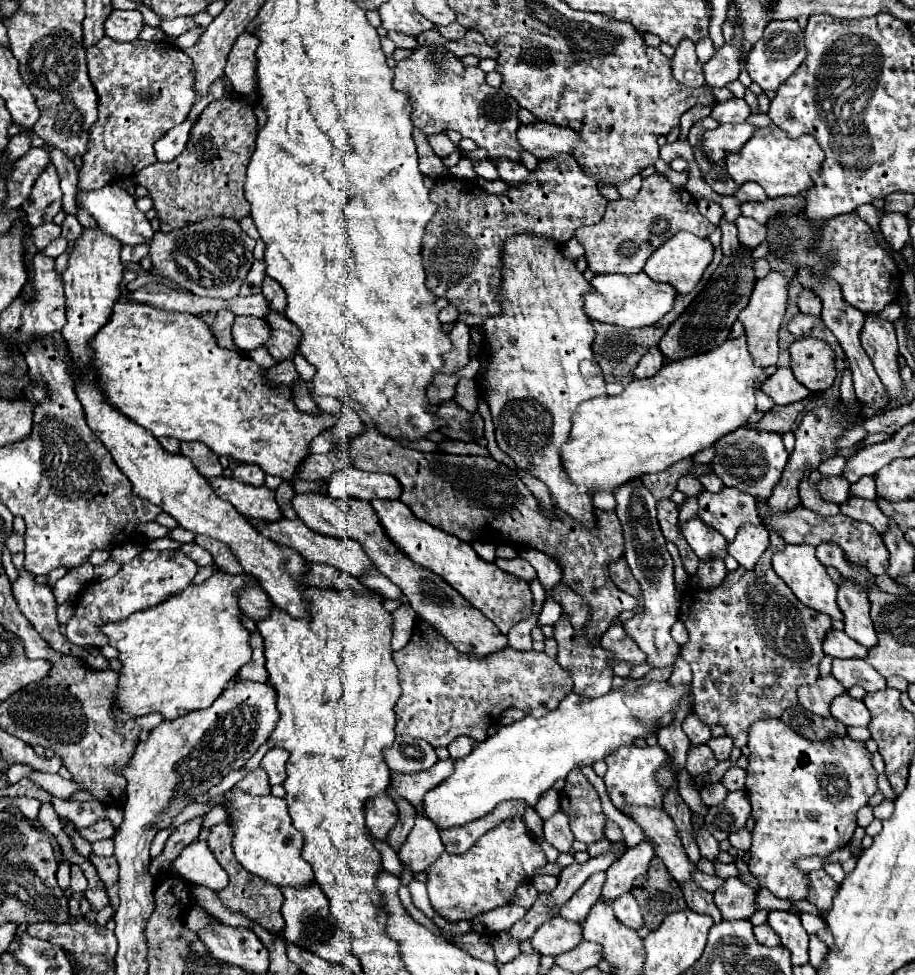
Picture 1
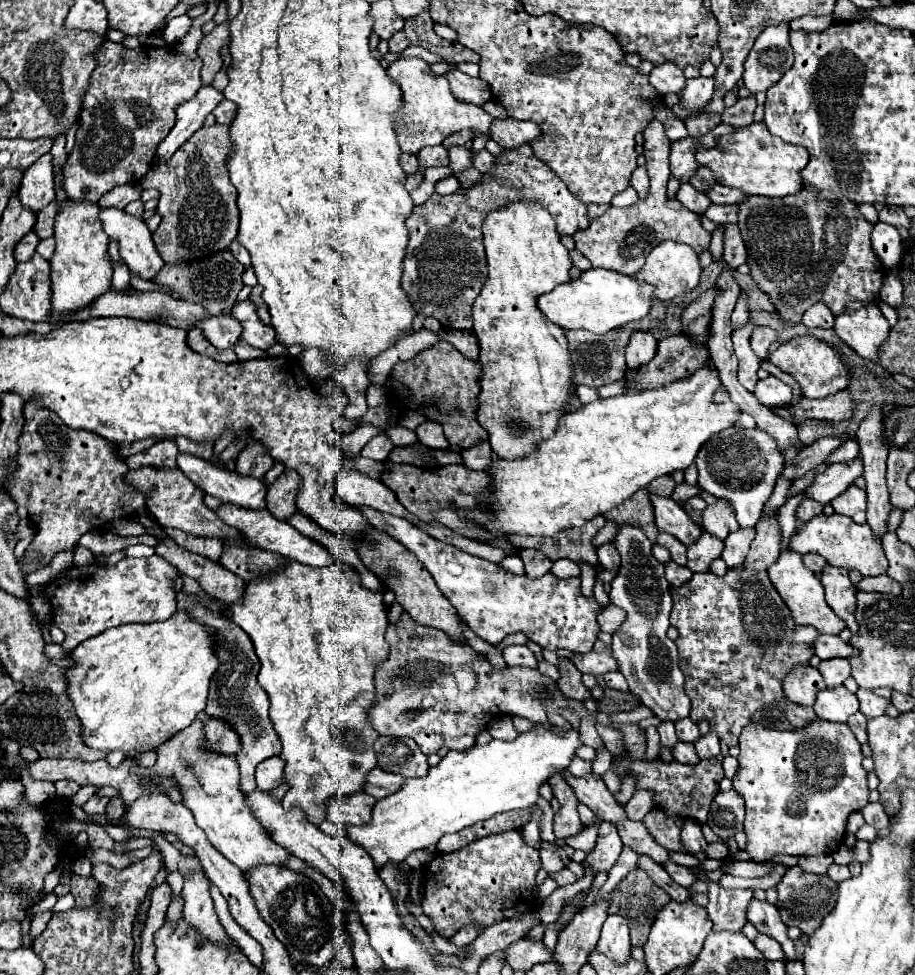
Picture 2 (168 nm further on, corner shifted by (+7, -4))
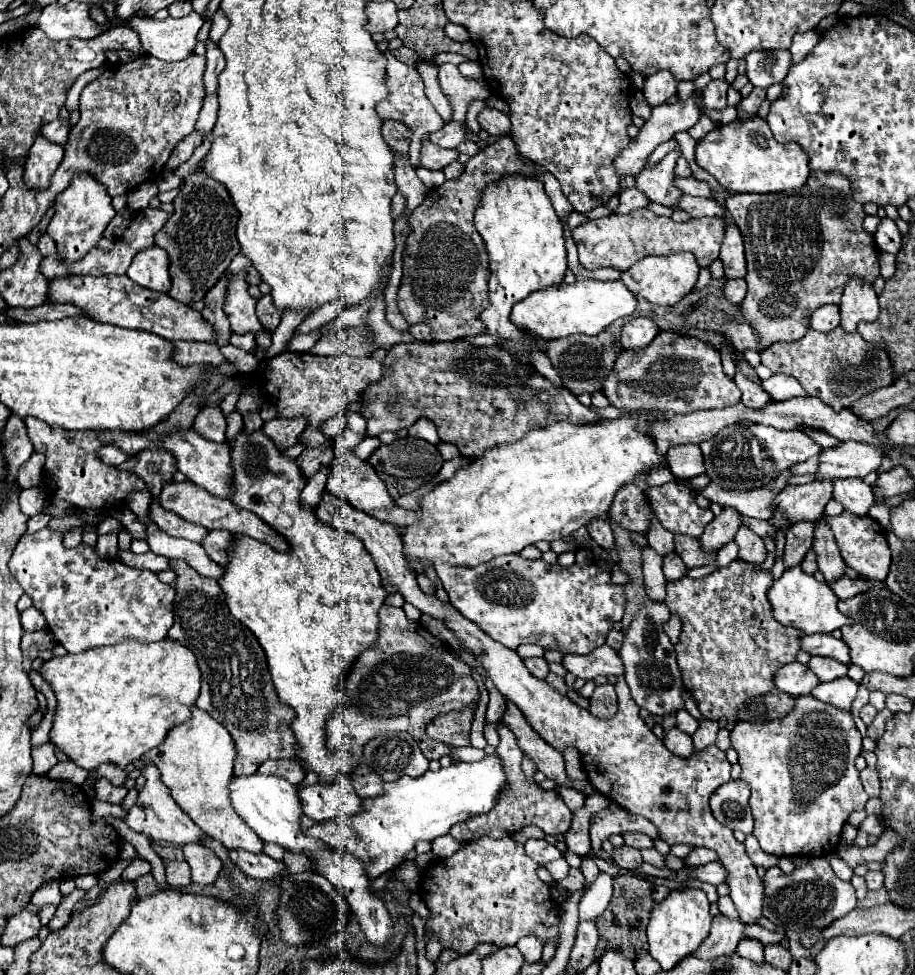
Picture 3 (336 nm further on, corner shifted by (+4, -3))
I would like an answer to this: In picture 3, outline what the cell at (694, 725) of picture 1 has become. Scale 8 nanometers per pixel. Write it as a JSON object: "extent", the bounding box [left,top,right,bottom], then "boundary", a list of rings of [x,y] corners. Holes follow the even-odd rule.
{"extent":[677,709,699,735],"boundary":[[[685,709],[677,711],[677,729],[679,731],[683,731],[687,735],[693,735],[697,731],[697,727],[699,727],[699,723]]]}

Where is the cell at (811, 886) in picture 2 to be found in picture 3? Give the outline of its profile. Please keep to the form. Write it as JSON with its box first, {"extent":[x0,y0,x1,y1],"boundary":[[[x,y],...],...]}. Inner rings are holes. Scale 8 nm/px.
{"extent":[763,857,857,933],"boundary":[[[811,857],[807,865],[795,869],[793,873],[777,873],[777,867],[765,873],[765,895],[763,913],[775,925],[783,925],[797,933],[821,933],[833,921],[845,917],[857,907],[857,895],[851,883],[841,881],[825,857]]]}

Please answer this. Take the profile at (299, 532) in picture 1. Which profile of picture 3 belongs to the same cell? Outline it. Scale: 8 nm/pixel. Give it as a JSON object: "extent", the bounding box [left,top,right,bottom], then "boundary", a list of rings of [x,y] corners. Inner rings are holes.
{"extent":[159,481,289,551],"boundary":[[[185,481],[185,483],[167,483],[167,487],[161,491],[161,495],[159,495],[159,503],[167,509],[167,511],[173,511],[175,515],[179,515],[181,519],[185,519],[185,521],[189,521],[189,523],[195,523],[195,525],[203,525],[203,527],[207,527],[209,531],[213,531],[213,529],[225,529],[225,531],[231,531],[233,535],[249,535],[249,537],[253,537],[253,539],[257,539],[257,541],[263,541],[263,543],[267,543],[267,545],[271,545],[273,549],[277,549],[277,551],[287,551],[289,549],[289,543],[287,543],[287,539],[281,535],[281,533],[277,533],[277,531],[273,531],[263,519],[259,519],[255,513],[251,513],[251,511],[247,511],[247,509],[241,509],[241,507],[237,507],[235,503],[231,503],[231,501],[227,501],[227,499],[219,499],[219,497],[215,497],[215,495],[211,495],[211,493],[207,493],[205,489],[201,489],[201,487],[197,487],[195,483],[191,483],[191,481]]]}

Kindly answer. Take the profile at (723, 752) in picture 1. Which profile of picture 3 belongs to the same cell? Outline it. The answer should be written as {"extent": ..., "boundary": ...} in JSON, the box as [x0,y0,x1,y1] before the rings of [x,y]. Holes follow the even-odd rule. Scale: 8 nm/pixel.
{"extent":[693,721,719,751],"boundary":[[[701,721],[699,723],[699,729],[695,731],[695,735],[693,735],[693,745],[695,745],[695,749],[697,751],[703,751],[703,749],[707,749],[709,745],[713,745],[715,743],[715,739],[717,739],[717,731],[719,731],[719,727],[717,727],[717,721]]]}

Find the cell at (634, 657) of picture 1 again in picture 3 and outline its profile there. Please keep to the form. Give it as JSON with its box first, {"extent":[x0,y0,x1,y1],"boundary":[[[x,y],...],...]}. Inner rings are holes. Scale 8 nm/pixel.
{"extent":[563,643,623,679],"boundary":[[[607,643],[591,651],[589,655],[565,655],[563,667],[581,679],[595,679],[597,675],[621,675],[623,663]]]}

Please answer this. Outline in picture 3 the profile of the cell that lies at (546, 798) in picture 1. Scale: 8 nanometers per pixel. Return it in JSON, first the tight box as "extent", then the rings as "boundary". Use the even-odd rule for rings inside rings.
{"extent":[525,839,561,865],"boundary":[[[527,839],[525,841],[525,851],[539,865],[545,865],[547,861],[553,861],[553,859],[561,857],[561,851],[555,845],[543,841],[543,839]]]}

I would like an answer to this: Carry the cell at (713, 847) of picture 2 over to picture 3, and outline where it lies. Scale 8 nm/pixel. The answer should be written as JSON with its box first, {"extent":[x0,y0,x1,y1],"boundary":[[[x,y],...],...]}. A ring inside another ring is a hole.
{"extent":[685,847,717,865],"boundary":[[[695,847],[691,851],[691,855],[687,855],[685,859],[685,865],[705,865],[705,863],[711,863],[711,861],[717,861],[717,853],[711,851],[711,849],[705,849],[705,847]]]}

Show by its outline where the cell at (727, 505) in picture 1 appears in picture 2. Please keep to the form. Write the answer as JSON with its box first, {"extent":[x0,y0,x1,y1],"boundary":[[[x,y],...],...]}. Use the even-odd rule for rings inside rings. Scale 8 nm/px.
{"extent":[702,500,738,540],"boundary":[[[718,500],[716,504],[710,504],[702,512],[702,516],[704,516],[704,530],[722,538],[722,540],[738,528],[736,516],[732,514],[732,508],[726,500]]]}

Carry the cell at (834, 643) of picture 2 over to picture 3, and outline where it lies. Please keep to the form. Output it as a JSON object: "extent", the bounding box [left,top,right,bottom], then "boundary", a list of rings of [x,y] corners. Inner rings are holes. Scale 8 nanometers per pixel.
{"extent":[801,633,849,663],"boundary":[[[817,633],[817,635],[805,635],[801,639],[801,649],[809,655],[823,655],[833,657],[841,663],[849,663],[849,647],[843,639],[835,639],[831,633]]]}

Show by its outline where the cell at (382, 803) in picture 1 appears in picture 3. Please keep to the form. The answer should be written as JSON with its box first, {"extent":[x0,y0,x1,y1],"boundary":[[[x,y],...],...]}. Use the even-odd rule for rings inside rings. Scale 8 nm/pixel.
{"extent":[299,781,363,823],"boundary":[[[335,781],[333,785],[317,783],[311,787],[301,787],[299,797],[303,799],[303,813],[319,823],[343,815],[357,815],[359,811],[363,811],[363,799],[347,781]]]}

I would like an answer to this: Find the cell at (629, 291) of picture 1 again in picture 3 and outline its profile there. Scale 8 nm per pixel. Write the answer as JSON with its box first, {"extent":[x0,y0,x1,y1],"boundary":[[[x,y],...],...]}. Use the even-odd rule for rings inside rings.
{"extent":[511,279,637,341],"boundary":[[[583,279],[575,281],[573,285],[559,285],[547,287],[547,291],[537,291],[525,297],[523,301],[513,305],[511,319],[517,327],[527,329],[535,335],[541,335],[545,341],[567,337],[573,333],[585,335],[599,335],[603,333],[613,321],[631,317],[637,309],[637,297],[627,289],[627,285],[617,281],[599,281],[599,279]]]}

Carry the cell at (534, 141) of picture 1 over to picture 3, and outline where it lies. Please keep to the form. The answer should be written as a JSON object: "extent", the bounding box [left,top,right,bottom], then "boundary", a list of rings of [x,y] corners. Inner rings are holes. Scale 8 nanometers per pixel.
{"extent":[479,107,511,137],"boundary":[[[485,107],[481,113],[479,113],[479,125],[481,129],[485,129],[489,135],[493,137],[499,137],[499,135],[511,135],[511,121],[505,113],[497,111],[497,109],[491,109],[491,107]]]}

